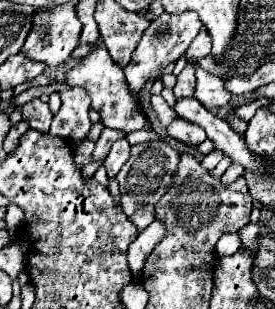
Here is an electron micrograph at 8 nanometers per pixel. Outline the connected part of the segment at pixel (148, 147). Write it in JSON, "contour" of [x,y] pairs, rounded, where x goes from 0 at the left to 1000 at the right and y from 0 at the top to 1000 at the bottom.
{"contour":[[[593,453],[527,460],[476,479],[476,511],[425,563],[425,589],[440,608],[440,673],[455,699],[498,731],[505,751],[520,751],[564,712],[564,660],[585,647],[593,621],[622,608],[615,595],[644,557],[644,531],[651,531],[644,485]]]}

